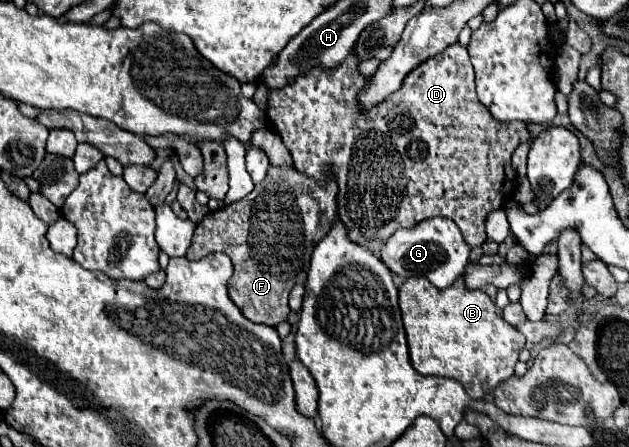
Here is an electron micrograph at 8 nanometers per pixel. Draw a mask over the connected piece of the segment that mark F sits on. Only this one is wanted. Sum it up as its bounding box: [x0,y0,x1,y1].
[187,166,337,326]

